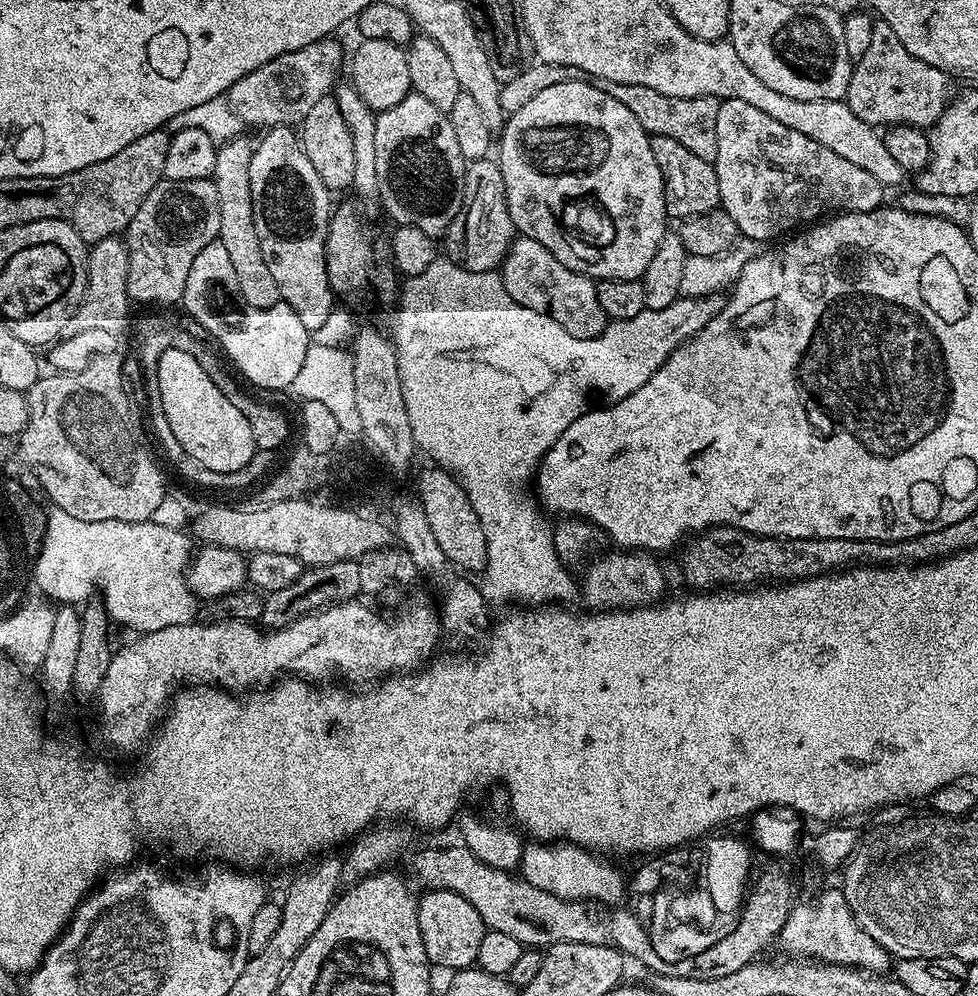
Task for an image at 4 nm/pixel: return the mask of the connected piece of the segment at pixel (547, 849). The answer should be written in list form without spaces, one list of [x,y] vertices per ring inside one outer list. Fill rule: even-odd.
[[[532,842],[525,847],[522,876],[538,890],[554,894],[563,900],[587,900],[601,906],[616,906],[626,892],[626,876],[607,864],[597,853],[567,842]]]

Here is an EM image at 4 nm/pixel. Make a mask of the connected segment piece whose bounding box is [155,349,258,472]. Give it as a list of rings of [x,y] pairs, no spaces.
[[[168,349],[157,362],[157,390],[161,398],[162,410],[165,411],[166,422],[173,430],[182,450],[202,462],[212,471],[228,472],[241,470],[242,466],[253,463],[258,449],[254,442],[254,434],[250,431],[250,422],[246,422],[246,414],[210,382],[210,374],[186,354],[186,350]]]

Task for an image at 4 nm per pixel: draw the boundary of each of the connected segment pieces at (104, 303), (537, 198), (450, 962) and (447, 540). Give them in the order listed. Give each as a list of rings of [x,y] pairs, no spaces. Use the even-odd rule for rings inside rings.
[[[111,236],[100,240],[88,248],[88,265],[86,266],[86,290],[74,318],[66,322],[64,336],[82,334],[82,330],[110,330],[123,333],[124,319],[128,316],[128,271],[130,258],[128,246],[123,239]]]
[[[558,82],[558,86],[549,86],[547,90],[541,90],[539,94],[534,94],[531,102],[526,102],[522,110],[511,113],[507,117],[506,123],[498,136],[498,163],[502,170],[502,182],[506,186],[506,206],[510,210],[510,218],[514,222],[517,233],[520,236],[530,238],[534,242],[542,242],[562,266],[574,270],[583,276],[590,276],[599,282],[610,278],[626,278],[627,280],[638,280],[643,277],[646,266],[650,266],[650,258],[654,258],[654,250],[658,250],[658,242],[662,242],[664,233],[669,231],[670,217],[666,210],[666,198],[664,197],[664,179],[662,170],[658,170],[658,162],[654,158],[654,150],[650,150],[652,137],[618,102],[618,98],[610,98],[610,94],[602,94],[602,90],[596,88],[592,82]]]
[[[445,888],[437,892],[425,891],[423,895],[419,897],[416,909],[418,930],[422,930],[422,946],[429,961],[437,969],[459,970],[473,967],[478,958],[478,946],[486,931],[482,918],[478,918],[478,910],[474,910],[474,906],[466,902],[466,898]]]
[[[428,466],[416,482],[415,495],[420,501],[422,510],[426,510],[426,518],[430,521],[430,531],[438,546],[442,546],[442,554],[446,554],[449,565],[456,564],[465,573],[483,573],[486,566],[486,534],[482,534],[482,522],[478,522],[478,514],[474,514],[474,506],[470,506],[470,498],[460,481],[439,466]]]

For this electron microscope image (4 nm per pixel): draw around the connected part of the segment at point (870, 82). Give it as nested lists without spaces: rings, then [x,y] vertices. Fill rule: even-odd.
[[[873,23],[866,52],[854,61],[846,102],[862,122],[873,126],[909,124],[921,130],[931,129],[944,113],[950,99],[950,77],[914,58],[890,26]]]

